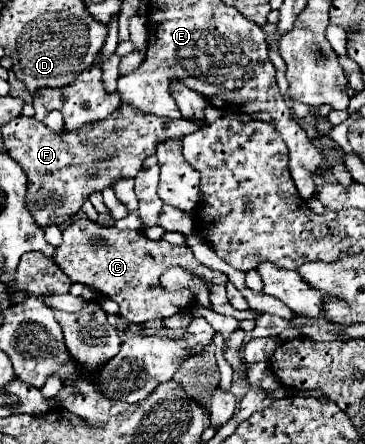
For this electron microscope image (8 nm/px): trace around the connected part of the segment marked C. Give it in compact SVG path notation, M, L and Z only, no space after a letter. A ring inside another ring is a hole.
M78 213L72 223L62 233L62 245L56 247L54 257L62 271L70 277L70 281L78 281L88 285L90 289L108 295L120 305L122 317L134 323L144 323L150 317L172 317L180 311L188 311L196 305L196 293L190 287L182 287L176 291L168 291L160 285L162 273L170 265L178 265L188 273L200 277L208 289L216 285L226 285L226 273L212 271L198 263L192 251L186 245L170 245L168 241L152 241L144 233L134 229L116 229L104 227L96 221L88 219L86 213ZM100 235L106 239L106 245L92 245L90 237Z

